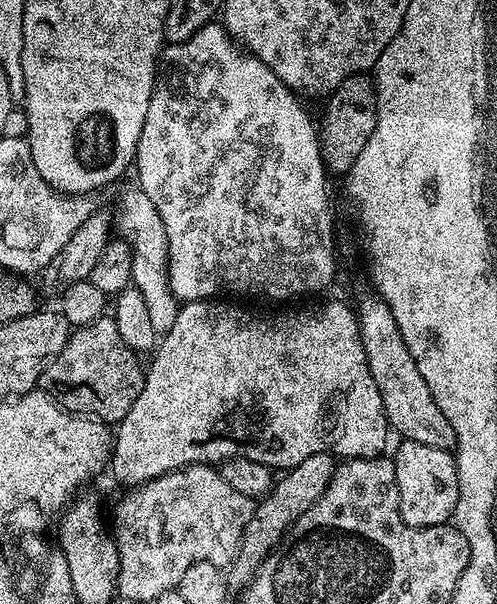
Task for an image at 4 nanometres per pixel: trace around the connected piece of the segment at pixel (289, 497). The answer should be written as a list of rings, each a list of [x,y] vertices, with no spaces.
[[[330,453],[309,456],[309,460],[301,460],[301,464],[286,471],[280,477],[283,479],[280,482],[278,479],[272,485],[271,493],[258,499],[253,516],[243,529],[239,550],[236,551],[235,559],[229,567],[229,582],[232,587],[246,587],[247,583],[254,578],[259,571],[259,566],[273,553],[276,545],[291,529],[293,523],[325,492],[325,488],[331,483],[336,465],[336,459]]]

